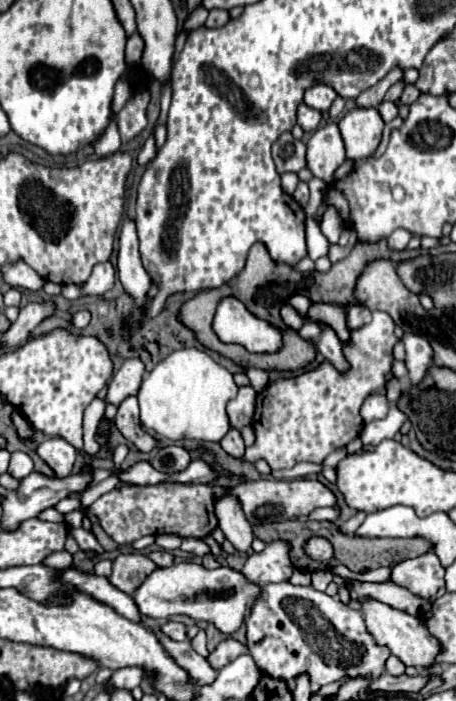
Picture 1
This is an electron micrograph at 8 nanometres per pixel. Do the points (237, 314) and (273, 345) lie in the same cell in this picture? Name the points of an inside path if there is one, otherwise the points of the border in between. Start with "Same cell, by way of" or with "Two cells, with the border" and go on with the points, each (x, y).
Same cell, by way of (252, 332)

